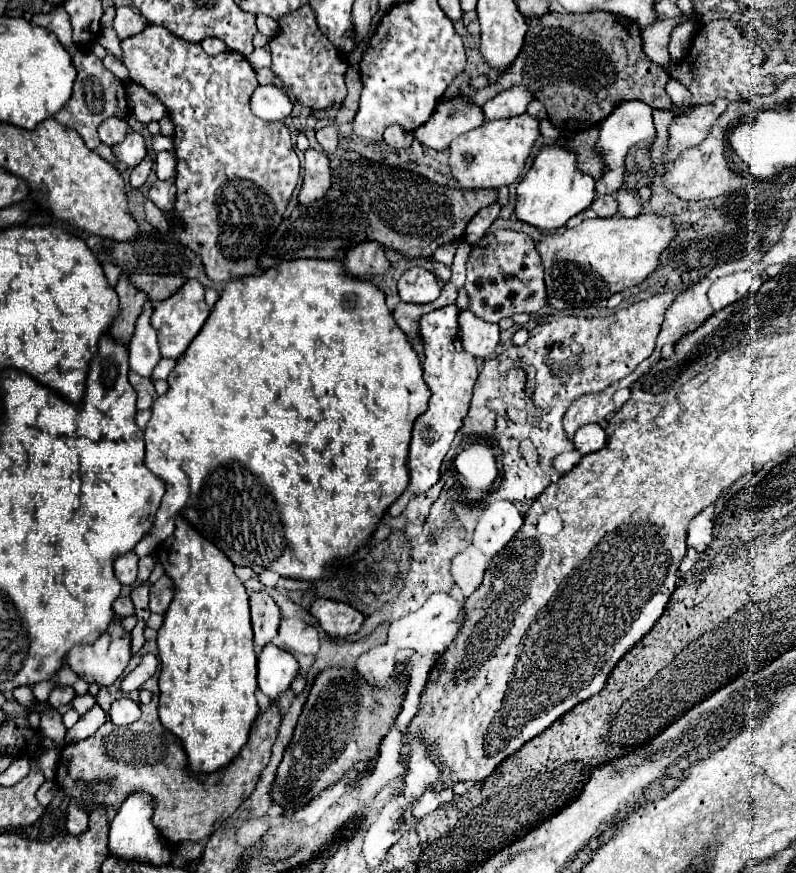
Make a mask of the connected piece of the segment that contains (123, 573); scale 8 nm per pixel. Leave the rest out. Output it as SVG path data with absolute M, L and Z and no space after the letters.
M129 552L125 556L119 556L115 560L115 576L119 578L121 584L125 586L131 586L137 578L137 554L135 552Z

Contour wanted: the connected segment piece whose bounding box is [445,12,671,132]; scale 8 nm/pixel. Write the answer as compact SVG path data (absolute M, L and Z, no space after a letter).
M551 12L541 18L529 18L529 30L525 34L525 44L523 44L519 56L513 60L513 64L509 64L509 68L499 74L499 80L485 88L471 88L469 80L471 78L465 72L461 72L449 84L445 98L465 94L465 96L473 98L479 106L483 106L489 98L493 98L501 90L507 90L511 86L527 86L533 92L535 100L539 100L547 108L549 122L555 124L559 130L569 130L569 132L581 132L581 130L587 130L587 128L599 124L623 100L641 98L649 106L669 106L671 104L671 98L665 92L669 74L663 66L651 62L645 56L639 26L625 16L617 16L617 14L609 14L609 12L583 12L583 14Z

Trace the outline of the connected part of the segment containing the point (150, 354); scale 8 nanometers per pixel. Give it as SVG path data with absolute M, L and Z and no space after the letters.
M147 300L139 320L135 322L135 332L129 342L129 366L139 376L151 376L153 368L161 360L157 346L157 332L149 322L151 314L153 314L153 304L151 300Z

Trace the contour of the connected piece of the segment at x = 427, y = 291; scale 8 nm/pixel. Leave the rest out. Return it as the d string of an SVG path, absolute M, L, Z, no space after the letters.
M411 268L399 278L399 296L403 302L413 302L413 304L427 304L439 298L441 286L439 280L435 278L433 272L425 268Z

